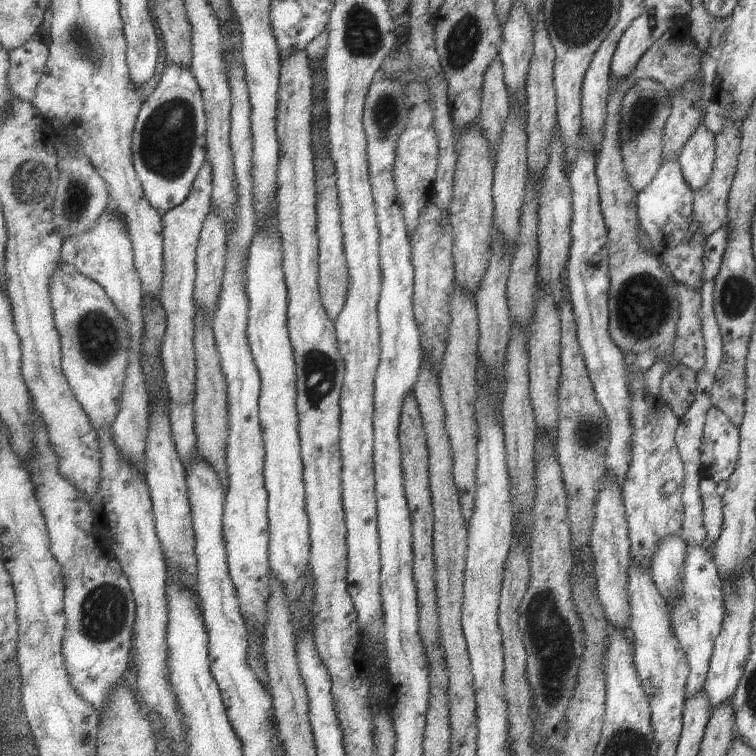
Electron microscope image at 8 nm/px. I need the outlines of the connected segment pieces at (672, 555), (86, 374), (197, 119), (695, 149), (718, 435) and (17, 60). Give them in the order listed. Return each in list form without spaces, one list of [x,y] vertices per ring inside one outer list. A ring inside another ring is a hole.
[[[678,536],[663,538],[651,556],[651,580],[659,596],[669,606],[681,590],[679,574],[685,560],[685,544]]]
[[[63,260],[52,272],[50,294],[62,337],[63,372],[94,429],[112,428],[122,411],[127,368],[131,366],[131,324],[101,284]]]
[[[166,62],[160,81],[146,98],[146,103],[143,104],[142,111],[139,113],[133,144],[134,166],[139,180],[142,181],[145,196],[155,210],[162,214],[181,206],[194,190],[195,180],[198,179],[199,172],[208,160],[207,119],[202,88],[192,69]]]
[[[705,125],[698,126],[683,144],[677,161],[681,176],[691,190],[699,190],[707,184],[714,159],[714,134]]]
[[[713,405],[707,410],[700,440],[701,466],[707,466],[707,476],[716,485],[727,480],[738,457],[738,430]]]
[[[40,34],[21,48],[10,50],[11,66],[8,80],[15,96],[33,103],[37,87],[45,72],[50,55],[49,44],[43,42]]]

